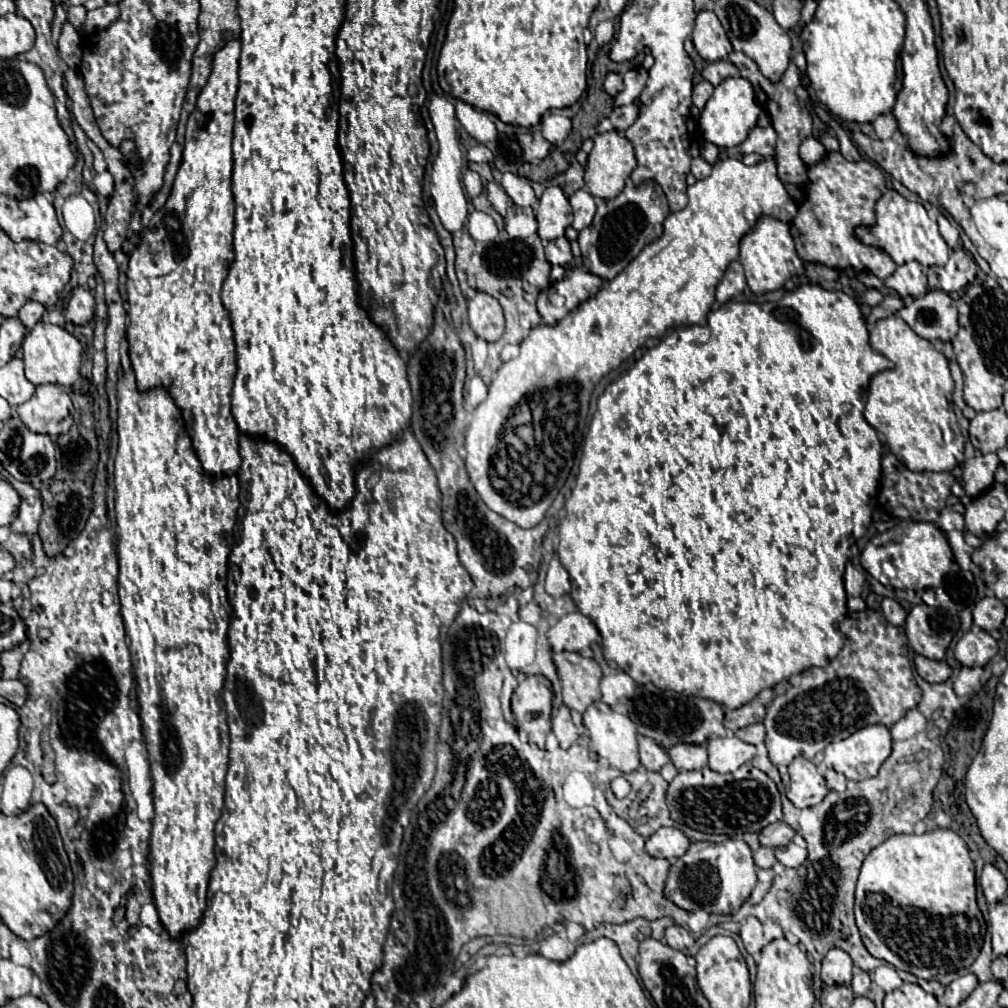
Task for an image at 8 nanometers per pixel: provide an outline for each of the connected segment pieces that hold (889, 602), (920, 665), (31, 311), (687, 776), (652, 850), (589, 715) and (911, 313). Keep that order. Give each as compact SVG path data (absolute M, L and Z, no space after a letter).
M883 598L881 608L883 608L885 618L887 618L893 626L903 626L903 622L905 622L905 618L907 618L907 612L905 612L905 608L903 608L897 600L893 600L893 598Z
M915 656L915 670L917 674L927 680L927 682L945 682L949 676L951 676L951 668L947 666L945 660L941 662L935 662L935 660L929 660L925 656Z
M29 300L29 302L19 310L19 318L21 318L21 322L31 330L31 328L41 320L43 312L45 312L45 306L43 306L43 304Z
M743 764L731 774L713 772L709 766L693 772L681 770L669 784L667 806L675 822L709 834L727 834L731 838L745 832L761 832L765 826L783 820L781 794L775 782L751 764Z
M659 828L645 844L645 850L655 858L679 858L687 852L691 840L679 828Z
M593 702L585 714L583 714L583 724L589 730L589 738L597 748L597 754L605 758L613 768L621 770L623 774L631 774L639 768L639 750L637 750L637 730L635 724L629 720L629 716L613 712L607 704L603 702Z
M931 290L899 310L899 316L927 340L951 340L957 330L957 306L943 290Z

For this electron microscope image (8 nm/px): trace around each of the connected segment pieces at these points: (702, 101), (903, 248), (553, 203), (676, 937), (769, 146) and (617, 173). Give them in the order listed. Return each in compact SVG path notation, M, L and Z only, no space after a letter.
M699 82L695 88L693 88L693 106L697 106L699 110L703 110L703 106L707 104L707 100L711 98L713 94L713 86L709 82Z
M885 190L879 202L875 204L877 224L867 234L867 244L883 248L897 264L917 260L923 266L943 266L949 258L949 246L937 230L937 222L933 222L923 204L911 202L903 198L895 190Z
M559 186L545 188L537 210L537 224L539 224L539 238L543 242L555 240L565 234L565 228L573 222L573 212L569 206L567 196Z
M677 924L665 928L665 942L675 950L687 950L695 944L693 936L683 926L677 926Z
M755 126L751 130L751 134L747 136L747 140L741 144L741 152L743 154L751 154L751 152L757 152L761 156L773 156L775 154L775 140L777 140L777 134L773 130L773 126L767 126L767 128L761 128L761 126Z
M617 130L597 134L585 168L587 190L597 198L615 198L635 166L635 148L625 134Z

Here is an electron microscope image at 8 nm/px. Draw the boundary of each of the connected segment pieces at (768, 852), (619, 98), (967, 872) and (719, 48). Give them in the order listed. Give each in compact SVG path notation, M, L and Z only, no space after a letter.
M761 846L757 852L755 852L755 864L759 866L759 868L771 868L775 862L777 862L777 858L775 858L775 850L773 848L765 848L765 846Z
M643 68L629 70L629 72L623 74L623 82L625 82L625 90L615 96L615 106L631 104L633 100L639 98L639 94L645 88L645 82L647 82L647 70L643 70Z
M941 828L925 832L921 836L917 836L917 834L895 834L895 836L887 838L883 844L879 844L877 848L873 848L869 852L869 856L865 858L865 862L861 866L861 874L859 874L857 890L855 890L855 918L857 918L857 928L861 932L863 944L869 950L869 954L875 958L887 960L897 970L905 970L905 972L915 974L917 978L929 980L929 978L935 978L939 974L949 974L949 972L957 972L957 970L971 966L971 962L975 962L975 958L979 956L979 950L983 946L985 920L983 920L983 914L975 902L975 868L973 868L973 860L969 856L969 848L967 848L965 840L957 832L941 830Z
M705 8L705 10L697 12L691 38L693 38L695 50L707 62L723 60L723 58L727 58L729 52L733 52L733 46L727 40L725 30L713 10Z

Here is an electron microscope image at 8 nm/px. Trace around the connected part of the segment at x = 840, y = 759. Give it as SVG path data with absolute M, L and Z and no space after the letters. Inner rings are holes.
M869 724L855 734L851 734L847 740L841 742L831 742L823 752L825 752L825 766L833 768L841 774L845 774L849 780L865 780L873 778L879 770L879 766L889 758L893 746L893 736L891 730L883 724Z

